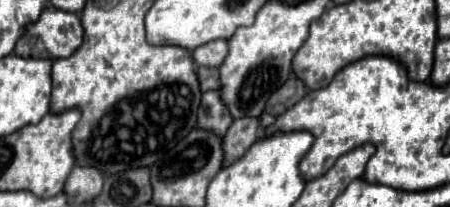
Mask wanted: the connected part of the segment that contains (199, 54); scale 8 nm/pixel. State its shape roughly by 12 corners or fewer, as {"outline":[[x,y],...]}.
{"outline":[[217,39],[191,51],[197,65],[219,67],[227,41]]}

